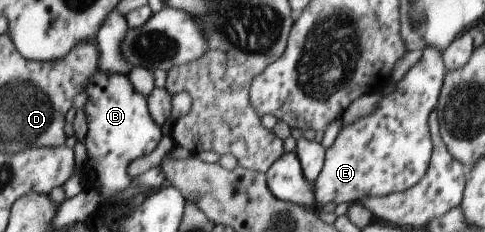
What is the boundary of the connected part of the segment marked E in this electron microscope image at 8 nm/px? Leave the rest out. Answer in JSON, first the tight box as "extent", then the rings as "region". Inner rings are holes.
{"extent":[312,47,445,207],"region":[[[423,47],[420,59],[406,71],[396,89],[382,95],[373,113],[339,129],[332,144],[324,149],[321,171],[312,184],[316,207],[325,203],[349,205],[368,197],[401,193],[424,177],[432,155],[428,117],[437,103],[445,69],[443,54],[435,47]]]}

